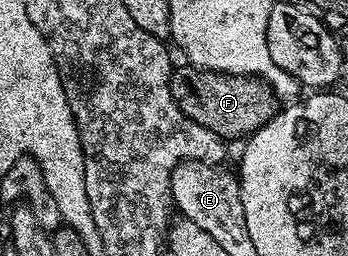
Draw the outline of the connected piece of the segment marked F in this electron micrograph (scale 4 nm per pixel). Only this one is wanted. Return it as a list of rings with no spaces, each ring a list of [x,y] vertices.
[[[182,63],[179,69],[178,66],[171,68],[170,90],[182,114],[200,123],[200,127],[208,127],[208,131],[227,143],[233,143],[237,137],[249,137],[261,125],[268,123],[280,109],[279,98],[259,78],[217,73],[189,63]]]

